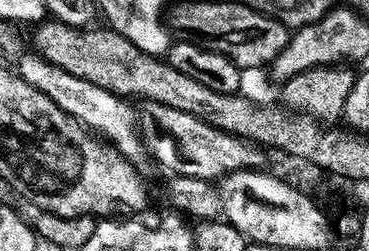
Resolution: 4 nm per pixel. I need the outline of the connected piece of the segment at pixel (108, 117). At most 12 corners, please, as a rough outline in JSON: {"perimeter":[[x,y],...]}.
{"perimeter":[[22,55],[17,75],[128,159],[143,153],[125,99]]}

